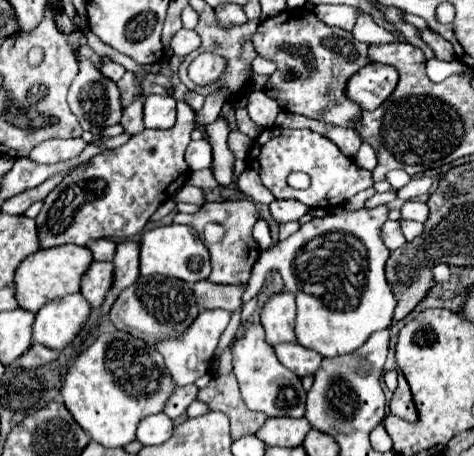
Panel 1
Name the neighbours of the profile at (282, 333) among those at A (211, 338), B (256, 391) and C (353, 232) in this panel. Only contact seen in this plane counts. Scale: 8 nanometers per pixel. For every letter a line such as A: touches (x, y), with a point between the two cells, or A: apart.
A: apart
B: touches (265, 335)
C: touches (295, 311)

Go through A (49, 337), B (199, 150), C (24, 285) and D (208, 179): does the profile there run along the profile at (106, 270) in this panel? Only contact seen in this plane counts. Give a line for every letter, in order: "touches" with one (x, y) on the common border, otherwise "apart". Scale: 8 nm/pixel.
A: touches (86, 299)
B: apart
C: touches (83, 276)
D: apart

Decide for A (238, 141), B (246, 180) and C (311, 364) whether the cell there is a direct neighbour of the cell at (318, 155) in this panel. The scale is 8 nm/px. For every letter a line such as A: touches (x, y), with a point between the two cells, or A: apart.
A: touches (250, 150)
B: touches (262, 182)
C: apart

